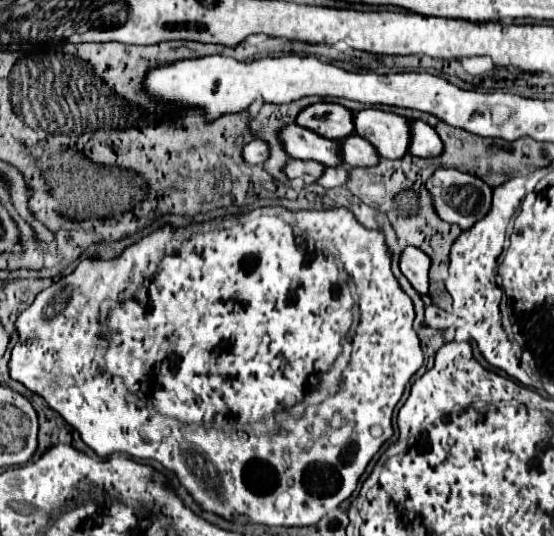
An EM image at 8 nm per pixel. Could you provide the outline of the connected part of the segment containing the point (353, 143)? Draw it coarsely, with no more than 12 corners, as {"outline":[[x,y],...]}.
{"outline":[[350,134],[340,144],[344,164],[376,166],[378,152]]}

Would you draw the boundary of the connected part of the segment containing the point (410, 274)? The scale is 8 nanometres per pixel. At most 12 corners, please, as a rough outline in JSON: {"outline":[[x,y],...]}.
{"outline":[[408,246],[400,270],[418,294],[428,294],[430,258]]}

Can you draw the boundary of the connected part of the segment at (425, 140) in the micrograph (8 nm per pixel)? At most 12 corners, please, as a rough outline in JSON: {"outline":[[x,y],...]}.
{"outline":[[412,122],[412,156],[440,156],[444,144],[428,122]]}

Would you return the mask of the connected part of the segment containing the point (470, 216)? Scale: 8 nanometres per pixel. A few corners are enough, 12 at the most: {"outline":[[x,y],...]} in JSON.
{"outline":[[460,170],[426,188],[444,222],[470,230],[490,212],[492,188]]}

